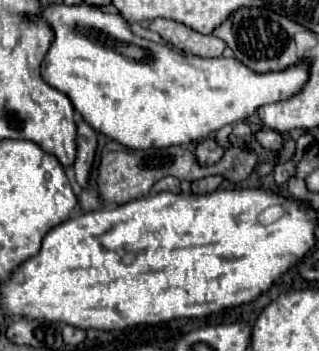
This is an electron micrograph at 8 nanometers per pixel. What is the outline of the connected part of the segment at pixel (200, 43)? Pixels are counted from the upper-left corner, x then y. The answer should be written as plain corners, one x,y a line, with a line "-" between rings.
165,18
153,20
149,24
149,30
161,34
161,38
171,42
175,48
193,56
201,56
201,58
219,58
223,50
227,48
227,44
215,36
199,34
179,22
165,20

